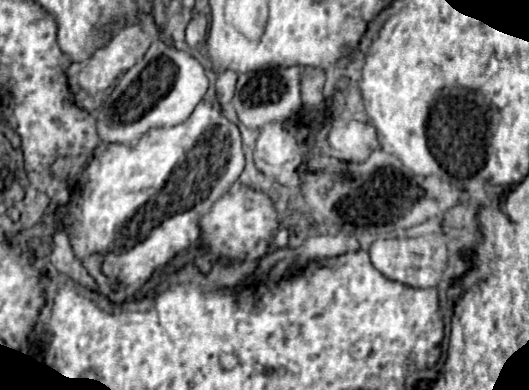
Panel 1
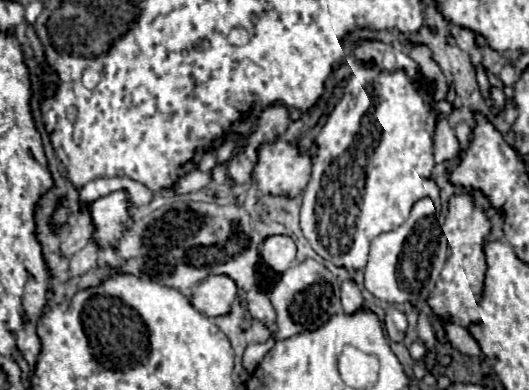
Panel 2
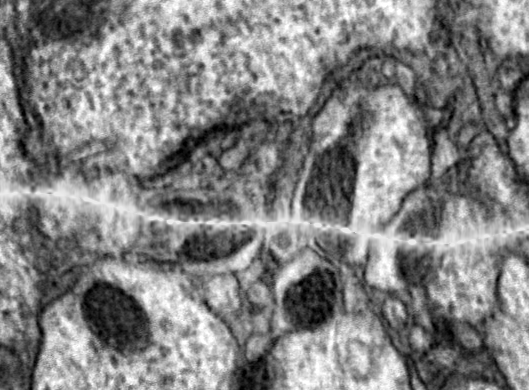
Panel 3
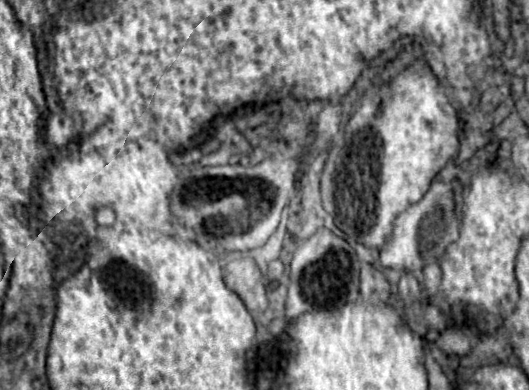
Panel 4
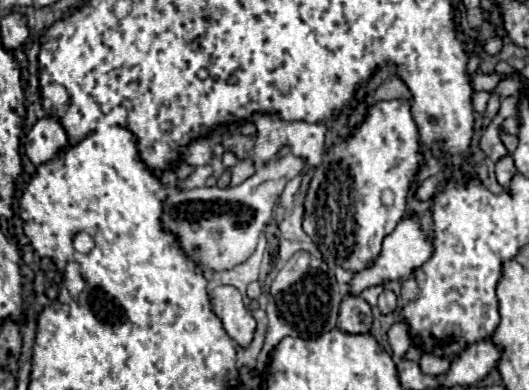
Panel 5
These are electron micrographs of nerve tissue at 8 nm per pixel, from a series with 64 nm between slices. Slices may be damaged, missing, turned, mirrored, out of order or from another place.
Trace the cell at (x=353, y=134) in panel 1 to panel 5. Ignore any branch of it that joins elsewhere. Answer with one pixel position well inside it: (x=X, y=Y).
(x=240, y=325)

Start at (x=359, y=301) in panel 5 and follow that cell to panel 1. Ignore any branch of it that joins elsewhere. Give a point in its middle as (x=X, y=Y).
(x=225, y=86)

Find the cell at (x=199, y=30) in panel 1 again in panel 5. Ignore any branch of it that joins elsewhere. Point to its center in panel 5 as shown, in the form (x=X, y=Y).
(x=387, y=301)

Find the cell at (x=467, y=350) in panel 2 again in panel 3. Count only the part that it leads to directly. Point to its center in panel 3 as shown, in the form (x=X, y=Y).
(x=470, y=339)

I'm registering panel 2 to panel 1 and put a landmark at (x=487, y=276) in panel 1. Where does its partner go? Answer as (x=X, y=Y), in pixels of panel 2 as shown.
(x=33, y=217)

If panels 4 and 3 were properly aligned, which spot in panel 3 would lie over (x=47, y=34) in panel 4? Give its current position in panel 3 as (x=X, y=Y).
(x=24, y=49)

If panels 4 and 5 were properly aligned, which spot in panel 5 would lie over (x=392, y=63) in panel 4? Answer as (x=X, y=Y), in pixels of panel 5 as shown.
(x=367, y=83)

